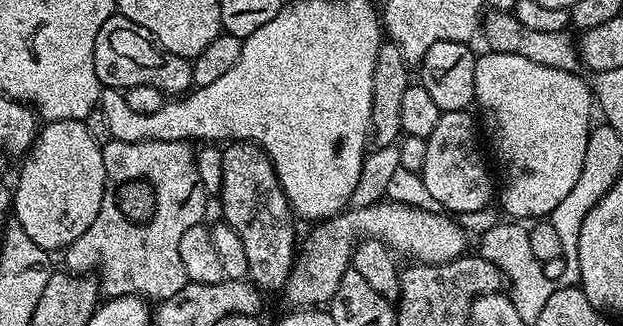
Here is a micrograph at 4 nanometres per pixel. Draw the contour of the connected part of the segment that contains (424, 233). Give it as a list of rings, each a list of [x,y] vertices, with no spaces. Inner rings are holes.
[[[388,199],[360,209],[348,208],[339,216],[320,222],[312,229],[315,230],[308,235],[304,245],[302,242],[301,252],[296,256],[291,274],[287,276],[287,283],[281,290],[291,307],[323,307],[333,299],[341,279],[352,268],[351,255],[357,246],[355,233],[379,240],[400,258],[411,257],[407,259],[425,265],[456,261],[464,256],[466,249],[463,248],[469,240],[458,220],[452,219],[446,212],[430,213]]]

